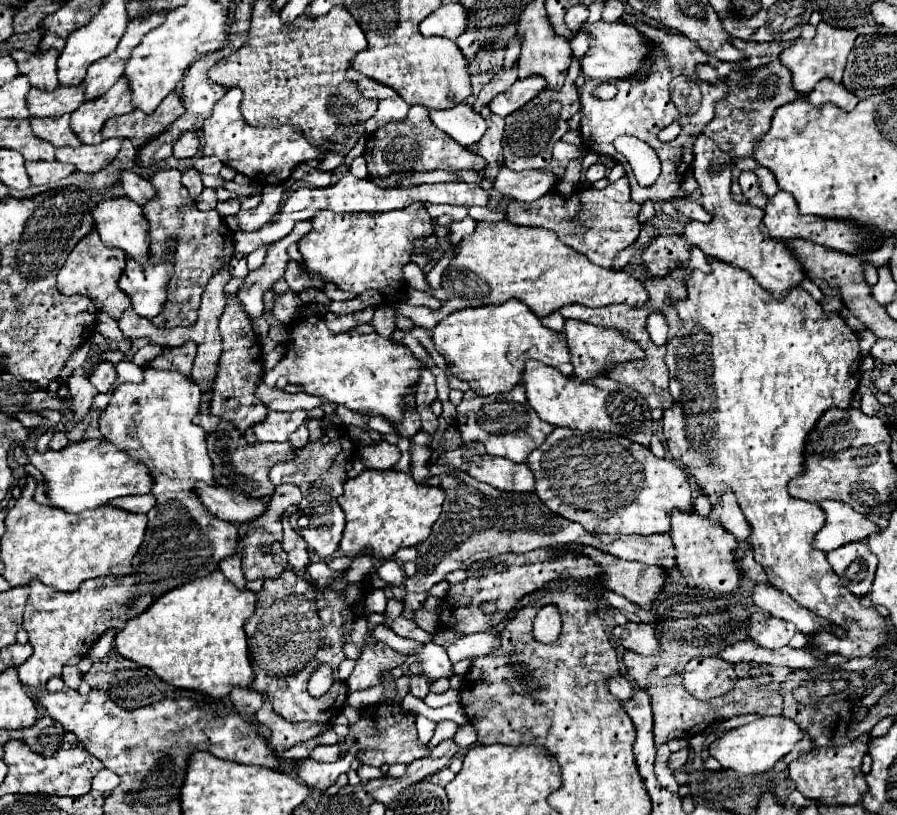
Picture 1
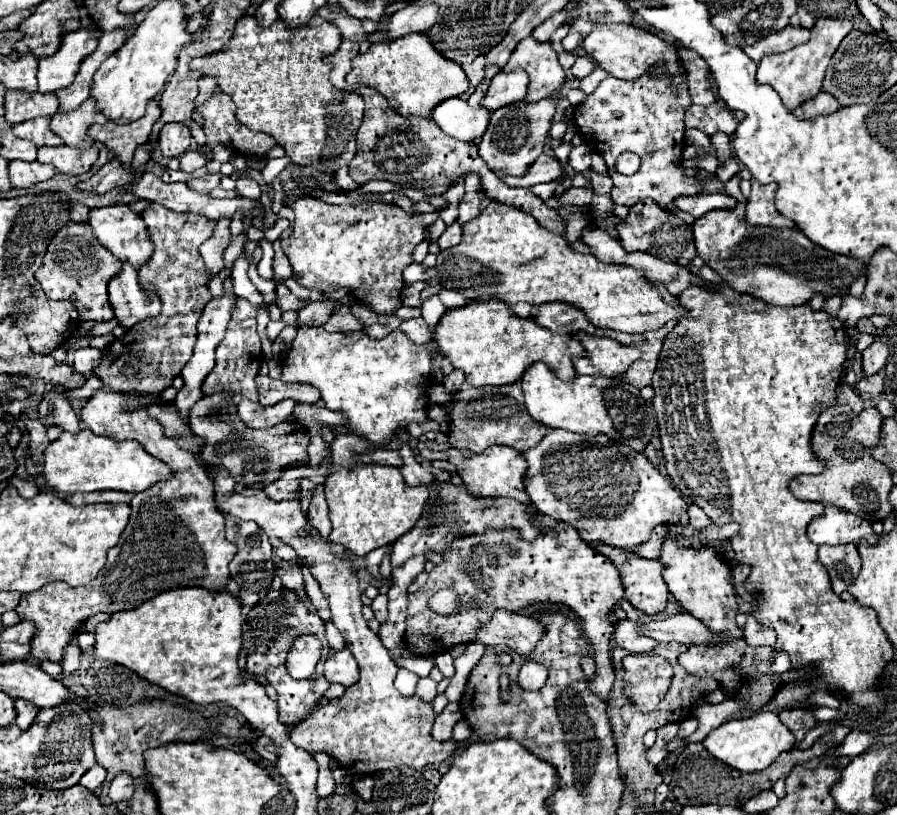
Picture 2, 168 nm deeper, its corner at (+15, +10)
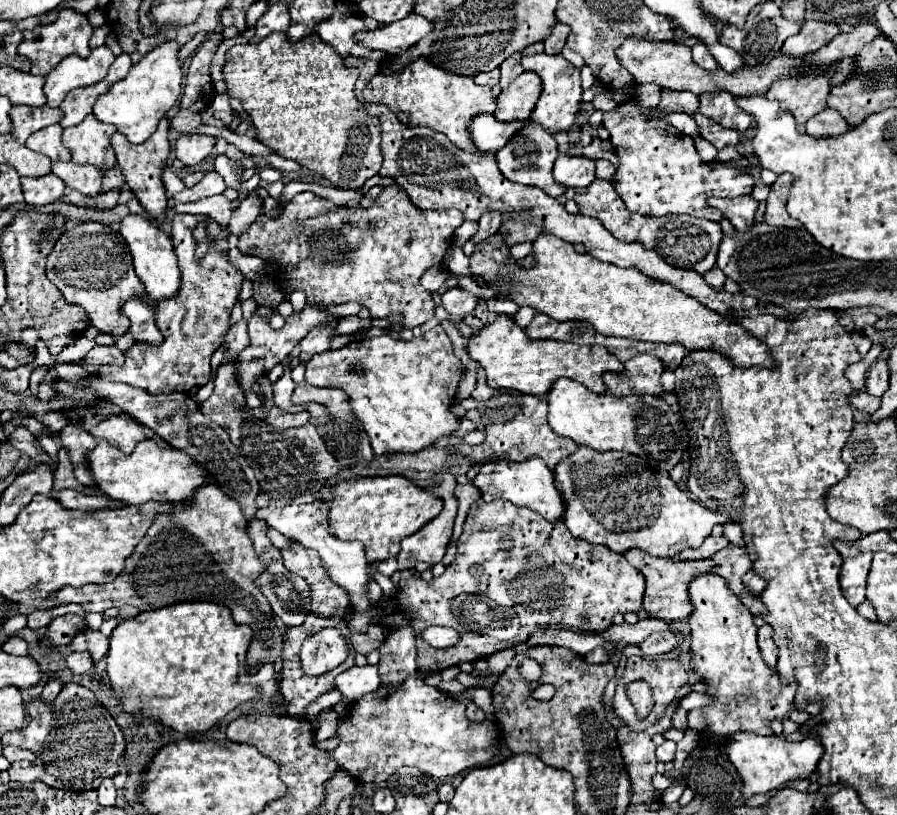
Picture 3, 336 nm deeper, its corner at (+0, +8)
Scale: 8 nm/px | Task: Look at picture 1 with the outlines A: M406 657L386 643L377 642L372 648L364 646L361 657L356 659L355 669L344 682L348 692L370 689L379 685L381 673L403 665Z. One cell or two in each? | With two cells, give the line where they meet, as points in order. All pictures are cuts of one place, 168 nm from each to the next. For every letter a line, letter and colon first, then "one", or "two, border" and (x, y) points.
A: one

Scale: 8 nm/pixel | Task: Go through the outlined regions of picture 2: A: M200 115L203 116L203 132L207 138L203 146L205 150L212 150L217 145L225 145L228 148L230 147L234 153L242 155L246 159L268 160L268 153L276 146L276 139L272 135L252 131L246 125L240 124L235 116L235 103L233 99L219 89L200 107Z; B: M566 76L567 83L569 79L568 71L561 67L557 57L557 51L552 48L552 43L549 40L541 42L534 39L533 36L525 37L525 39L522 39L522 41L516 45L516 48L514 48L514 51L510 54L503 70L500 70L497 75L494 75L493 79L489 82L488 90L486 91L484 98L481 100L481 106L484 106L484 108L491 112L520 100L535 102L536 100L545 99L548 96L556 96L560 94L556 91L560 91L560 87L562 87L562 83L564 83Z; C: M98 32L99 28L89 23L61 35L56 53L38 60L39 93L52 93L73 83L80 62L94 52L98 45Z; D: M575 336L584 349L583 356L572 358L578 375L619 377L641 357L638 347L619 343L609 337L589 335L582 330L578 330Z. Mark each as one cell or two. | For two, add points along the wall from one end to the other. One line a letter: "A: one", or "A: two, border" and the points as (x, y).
A: one
B: two, border (503, 70), (513, 71), (521, 69), (527, 75), (528, 83), (524, 96), (525, 99)
C: one
D: one

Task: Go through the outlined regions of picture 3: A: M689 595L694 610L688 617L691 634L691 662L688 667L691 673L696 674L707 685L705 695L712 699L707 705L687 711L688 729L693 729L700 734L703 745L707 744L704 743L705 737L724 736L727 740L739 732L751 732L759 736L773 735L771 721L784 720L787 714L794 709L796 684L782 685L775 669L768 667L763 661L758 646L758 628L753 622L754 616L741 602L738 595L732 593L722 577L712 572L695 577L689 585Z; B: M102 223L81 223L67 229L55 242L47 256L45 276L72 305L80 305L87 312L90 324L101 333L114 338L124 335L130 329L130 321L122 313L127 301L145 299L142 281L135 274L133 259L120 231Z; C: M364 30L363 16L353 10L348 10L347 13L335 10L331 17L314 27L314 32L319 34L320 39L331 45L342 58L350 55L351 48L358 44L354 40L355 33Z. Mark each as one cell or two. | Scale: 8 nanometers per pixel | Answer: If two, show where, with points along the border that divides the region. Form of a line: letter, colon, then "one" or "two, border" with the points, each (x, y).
A: one
B: one
C: one

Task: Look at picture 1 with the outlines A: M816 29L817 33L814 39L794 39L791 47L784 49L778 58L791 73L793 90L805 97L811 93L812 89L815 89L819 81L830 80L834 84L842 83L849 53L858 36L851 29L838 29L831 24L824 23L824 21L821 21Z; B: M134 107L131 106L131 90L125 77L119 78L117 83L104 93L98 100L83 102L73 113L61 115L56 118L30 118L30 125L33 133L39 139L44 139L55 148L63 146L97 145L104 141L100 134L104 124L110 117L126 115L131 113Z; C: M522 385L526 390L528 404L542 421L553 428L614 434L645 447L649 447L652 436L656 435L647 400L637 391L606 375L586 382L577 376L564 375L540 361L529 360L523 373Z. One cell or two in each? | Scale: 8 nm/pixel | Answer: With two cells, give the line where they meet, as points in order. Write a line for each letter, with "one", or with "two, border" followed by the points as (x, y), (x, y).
A: one
B: two, border (70, 114), (70, 130), (82, 143)
C: one

